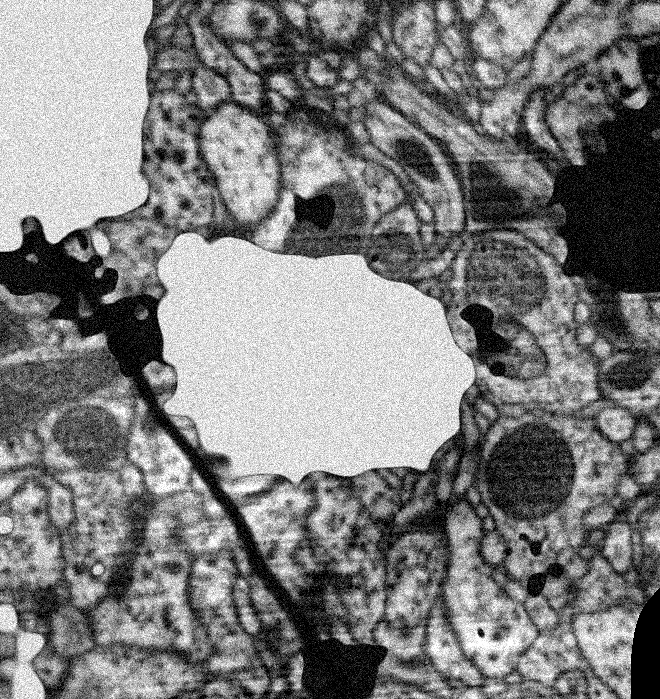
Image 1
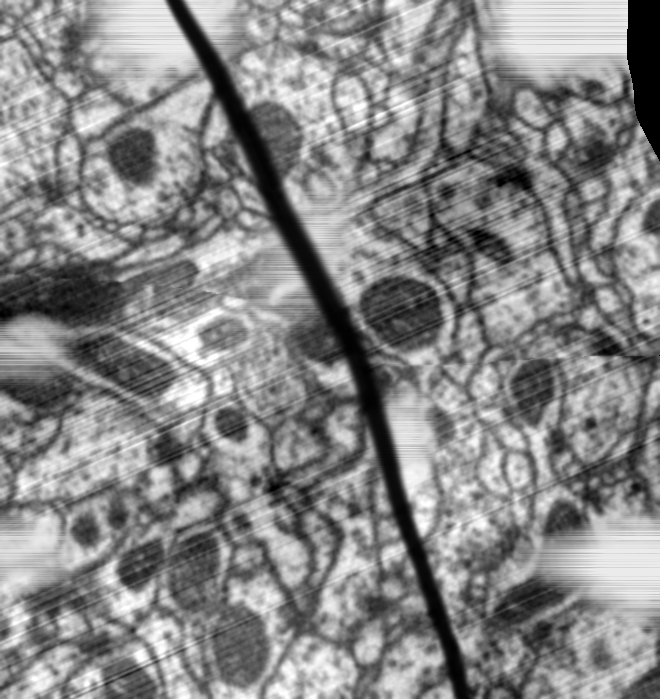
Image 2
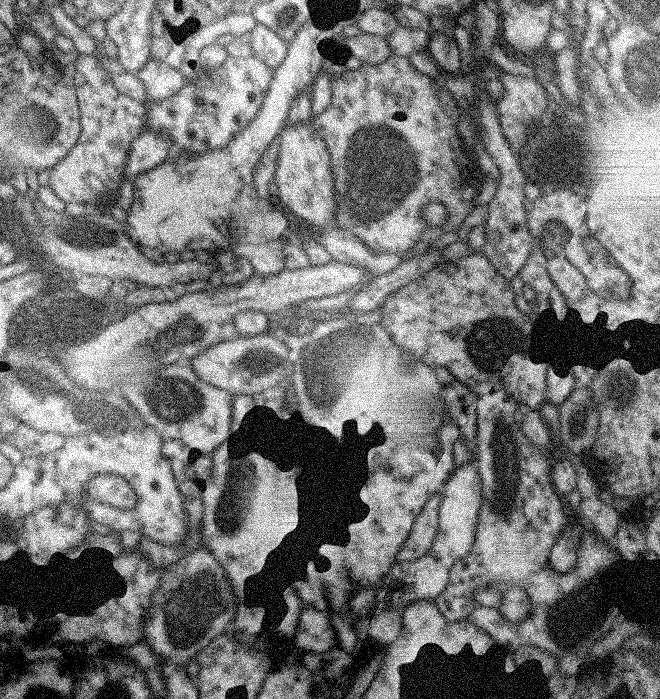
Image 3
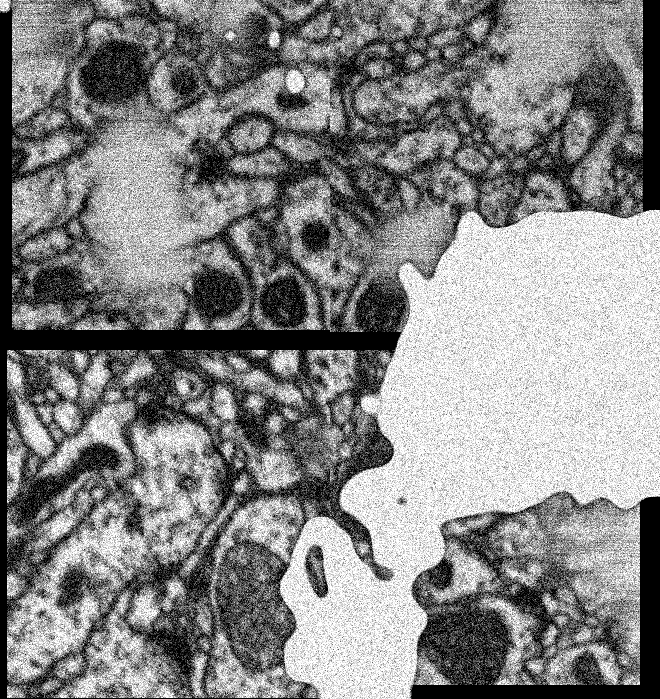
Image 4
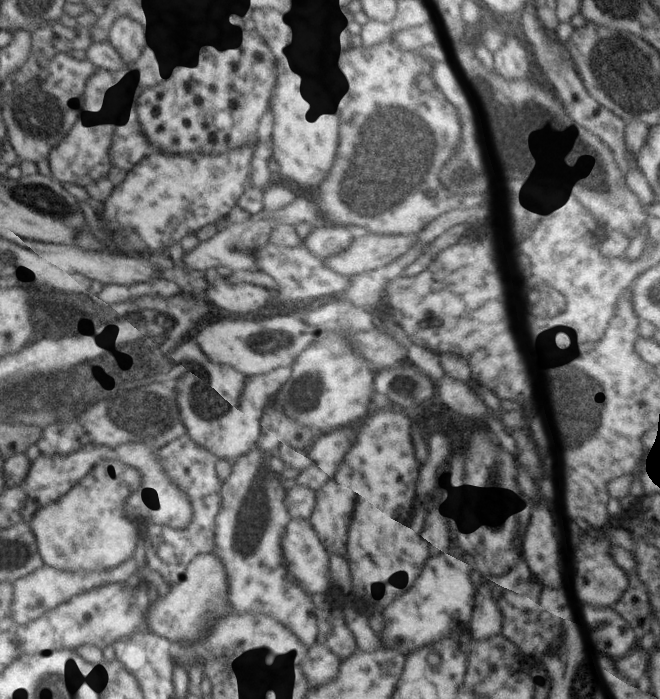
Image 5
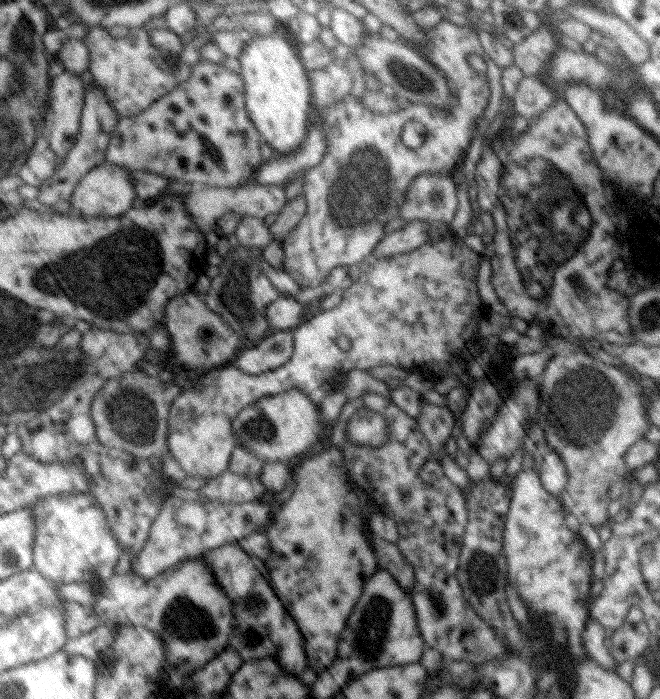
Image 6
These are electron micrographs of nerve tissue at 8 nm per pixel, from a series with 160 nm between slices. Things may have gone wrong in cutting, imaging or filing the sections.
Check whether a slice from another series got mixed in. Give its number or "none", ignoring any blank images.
none

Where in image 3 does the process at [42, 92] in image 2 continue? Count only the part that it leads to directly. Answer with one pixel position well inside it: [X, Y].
[93, 174]

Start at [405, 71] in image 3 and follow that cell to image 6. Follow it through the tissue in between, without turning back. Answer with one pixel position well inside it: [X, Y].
[362, 182]

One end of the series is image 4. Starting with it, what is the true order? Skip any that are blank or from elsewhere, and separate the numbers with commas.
4, 6, 1, 5, 3, 2

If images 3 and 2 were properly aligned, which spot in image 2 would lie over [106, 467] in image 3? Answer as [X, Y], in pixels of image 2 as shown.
[89, 457]

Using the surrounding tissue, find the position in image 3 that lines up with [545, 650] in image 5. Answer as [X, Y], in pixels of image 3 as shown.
[521, 635]

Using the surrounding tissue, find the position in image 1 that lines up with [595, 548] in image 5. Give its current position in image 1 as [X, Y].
[556, 617]

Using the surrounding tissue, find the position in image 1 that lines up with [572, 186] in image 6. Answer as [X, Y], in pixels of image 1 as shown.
[525, 249]

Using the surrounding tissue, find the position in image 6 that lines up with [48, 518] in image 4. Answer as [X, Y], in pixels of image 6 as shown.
[318, 132]

